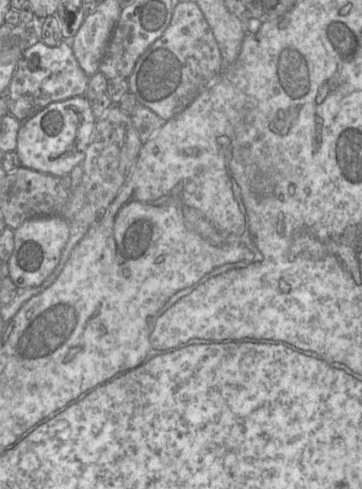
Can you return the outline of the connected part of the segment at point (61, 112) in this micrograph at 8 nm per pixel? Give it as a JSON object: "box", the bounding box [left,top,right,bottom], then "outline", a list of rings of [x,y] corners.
{"box":[16,96,96,178],"outline":[[[76,96],[64,101],[50,103],[24,121],[18,130],[16,153],[21,166],[59,178],[70,174],[76,165],[82,164],[84,161],[86,150],[95,129],[95,123],[96,119],[92,113],[91,102],[86,96]]]}

